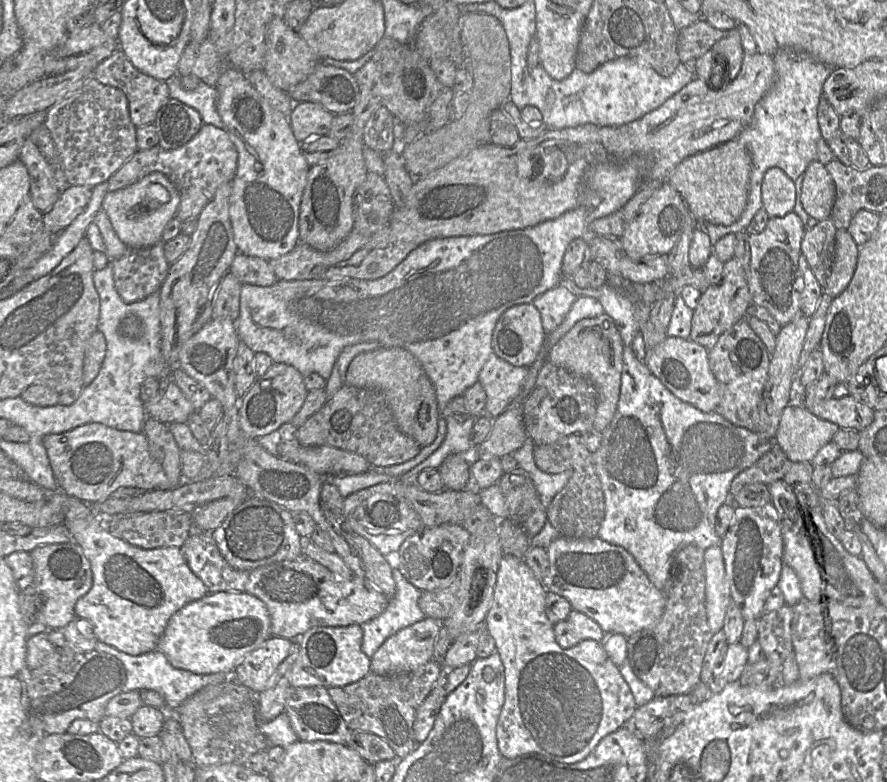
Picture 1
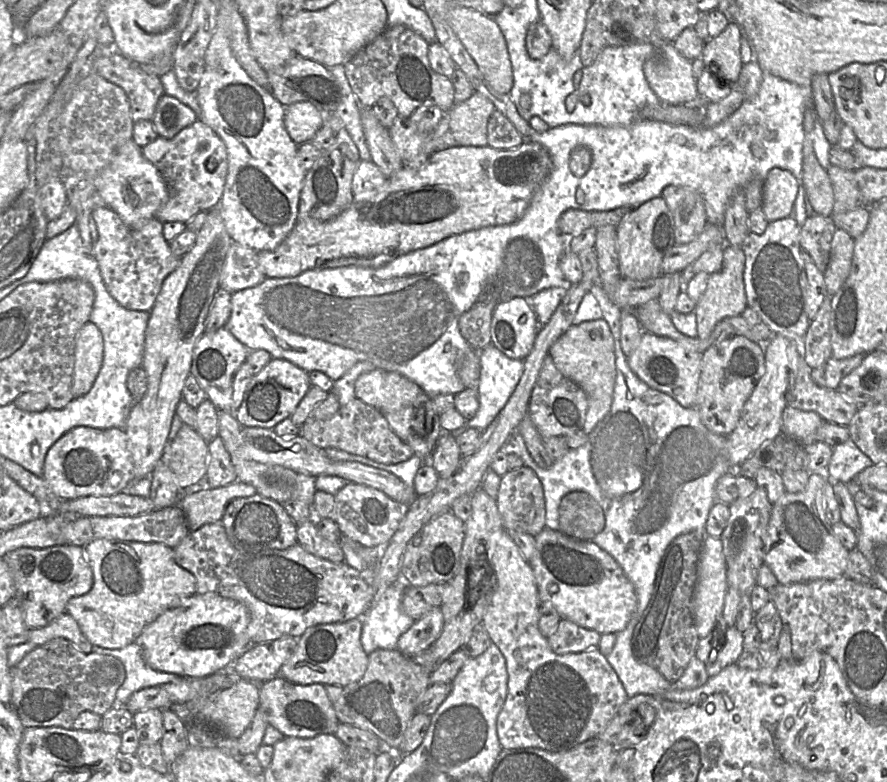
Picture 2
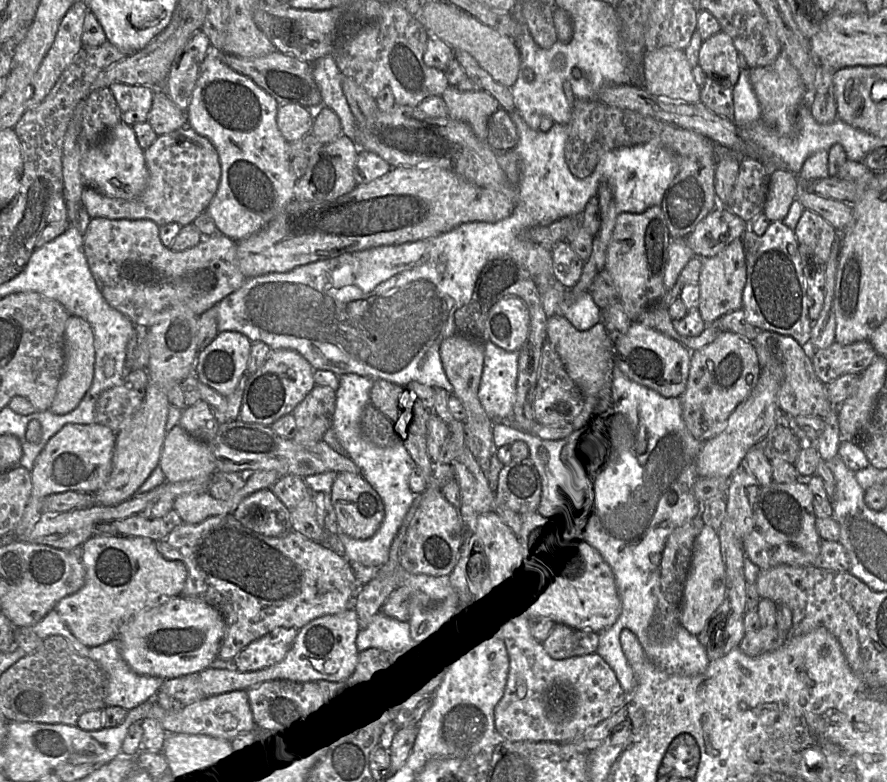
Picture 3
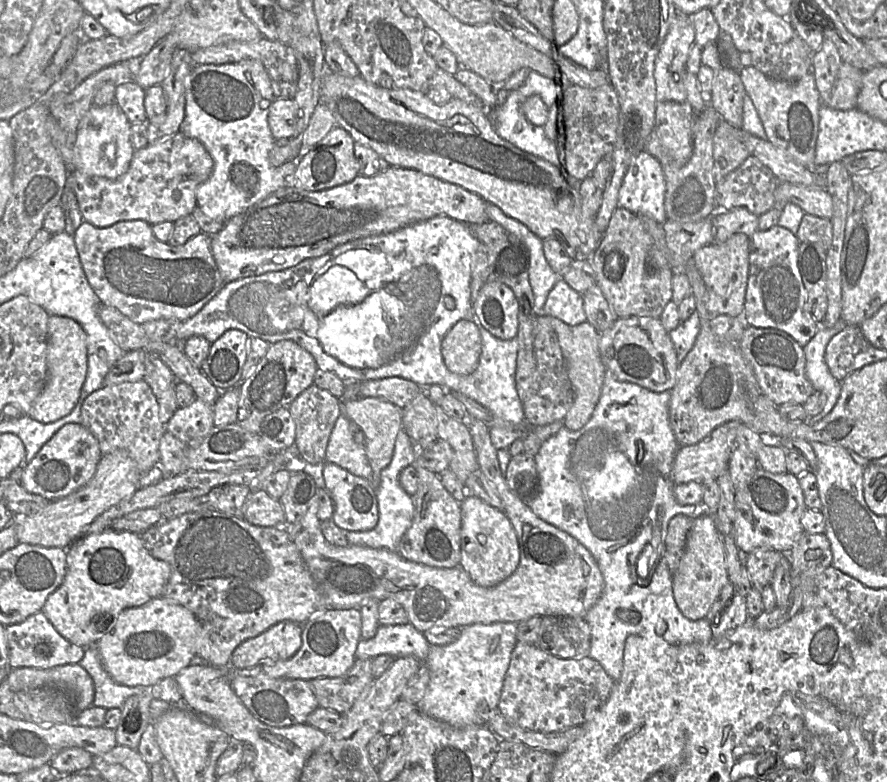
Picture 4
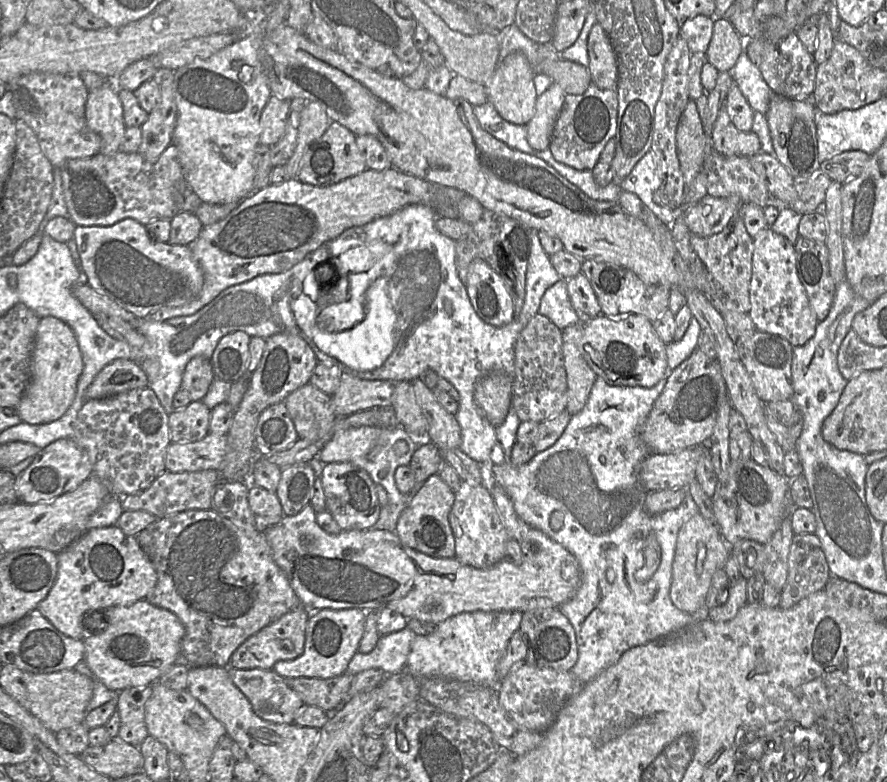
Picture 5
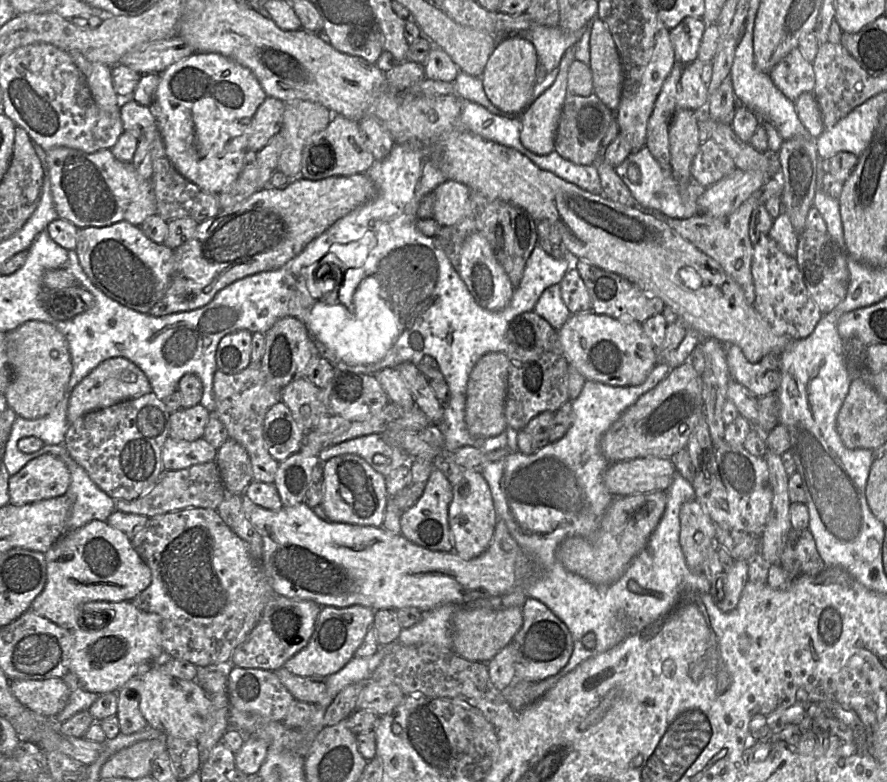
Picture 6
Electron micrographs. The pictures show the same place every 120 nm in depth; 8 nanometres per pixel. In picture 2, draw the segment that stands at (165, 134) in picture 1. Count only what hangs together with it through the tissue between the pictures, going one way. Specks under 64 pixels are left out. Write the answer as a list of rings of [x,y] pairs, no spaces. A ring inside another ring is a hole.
[[[162,95],[151,120],[159,137],[174,138],[181,130],[198,120],[195,112],[176,98]]]

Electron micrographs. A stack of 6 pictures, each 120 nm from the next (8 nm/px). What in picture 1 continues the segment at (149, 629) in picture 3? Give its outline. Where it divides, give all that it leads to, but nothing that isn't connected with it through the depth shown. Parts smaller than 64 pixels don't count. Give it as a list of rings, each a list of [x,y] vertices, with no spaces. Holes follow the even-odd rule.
[[[216,592],[208,593],[203,598],[190,602],[175,612],[169,619],[163,635],[161,636],[157,650],[162,652],[169,663],[177,668],[192,672],[194,674],[215,674],[221,672],[230,672],[241,662],[241,660],[250,652],[260,647],[265,641],[272,637],[271,620],[266,605],[256,596],[243,592]]]

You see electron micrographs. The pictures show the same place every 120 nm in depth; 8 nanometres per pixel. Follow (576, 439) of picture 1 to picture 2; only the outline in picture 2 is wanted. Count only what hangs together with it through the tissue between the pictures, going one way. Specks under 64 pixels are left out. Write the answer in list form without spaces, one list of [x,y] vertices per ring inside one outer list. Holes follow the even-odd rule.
[[[528,414],[517,427],[533,460],[542,468],[548,468],[562,458],[570,449],[565,437],[542,435]],[[587,492],[566,494],[559,507],[559,531],[580,541],[591,541],[602,532],[606,518],[600,504]]]

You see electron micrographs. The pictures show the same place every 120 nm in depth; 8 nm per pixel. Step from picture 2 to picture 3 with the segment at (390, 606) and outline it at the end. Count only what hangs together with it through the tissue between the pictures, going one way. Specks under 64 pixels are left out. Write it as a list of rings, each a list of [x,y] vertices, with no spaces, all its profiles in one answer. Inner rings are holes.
[[[378,612],[365,628],[360,629],[356,646],[359,652],[377,648],[390,653],[407,650],[416,645],[411,638],[408,621],[400,621]]]

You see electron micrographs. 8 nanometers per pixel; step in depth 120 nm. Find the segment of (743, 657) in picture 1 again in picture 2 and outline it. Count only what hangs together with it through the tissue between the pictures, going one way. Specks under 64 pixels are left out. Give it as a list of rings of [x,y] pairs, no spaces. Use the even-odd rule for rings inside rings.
[[[730,626],[726,630],[723,646],[716,652],[711,652],[708,661],[705,663],[709,677],[717,675],[728,665],[737,662],[743,651],[744,634],[737,627]]]

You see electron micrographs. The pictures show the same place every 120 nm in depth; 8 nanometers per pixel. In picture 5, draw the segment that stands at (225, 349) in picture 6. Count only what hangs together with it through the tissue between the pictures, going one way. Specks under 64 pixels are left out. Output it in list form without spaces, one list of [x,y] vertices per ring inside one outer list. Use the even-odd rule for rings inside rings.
[[[243,331],[220,339],[210,359],[214,378],[232,383],[247,375],[250,339]]]

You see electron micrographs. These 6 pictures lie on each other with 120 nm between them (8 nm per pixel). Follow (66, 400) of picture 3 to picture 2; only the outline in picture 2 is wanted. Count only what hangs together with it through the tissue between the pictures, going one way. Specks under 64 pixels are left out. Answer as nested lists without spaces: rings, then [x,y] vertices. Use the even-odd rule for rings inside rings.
[[[89,321],[81,327],[75,339],[73,398],[81,397],[90,391],[101,369],[103,354],[102,333],[95,324]]]

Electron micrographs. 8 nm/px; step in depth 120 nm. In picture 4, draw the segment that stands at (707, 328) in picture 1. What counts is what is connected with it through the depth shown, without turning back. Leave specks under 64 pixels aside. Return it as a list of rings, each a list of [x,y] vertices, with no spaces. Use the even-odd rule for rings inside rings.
[[[736,233],[723,243],[711,243],[699,249],[693,257],[708,293],[706,309],[711,317],[721,314],[737,316],[744,313],[749,278],[750,236]]]

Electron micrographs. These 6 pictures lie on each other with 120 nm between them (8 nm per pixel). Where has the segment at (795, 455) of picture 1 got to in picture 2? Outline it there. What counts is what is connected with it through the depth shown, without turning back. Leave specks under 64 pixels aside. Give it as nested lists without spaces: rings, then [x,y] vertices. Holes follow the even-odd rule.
[[[787,406],[782,413],[782,433],[809,448],[816,442],[816,431],[824,422],[815,412]]]

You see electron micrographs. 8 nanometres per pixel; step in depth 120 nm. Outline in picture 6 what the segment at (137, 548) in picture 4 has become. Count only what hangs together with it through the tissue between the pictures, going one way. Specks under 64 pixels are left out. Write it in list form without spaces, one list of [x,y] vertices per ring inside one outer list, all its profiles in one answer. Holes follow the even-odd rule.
[[[91,521],[81,528],[67,530],[44,553],[44,556],[47,573],[46,584],[42,592],[31,603],[30,610],[70,632],[78,626],[80,610],[85,603],[93,601],[131,601],[147,589],[152,581],[149,567],[133,549],[131,540],[122,532],[102,521]]]

